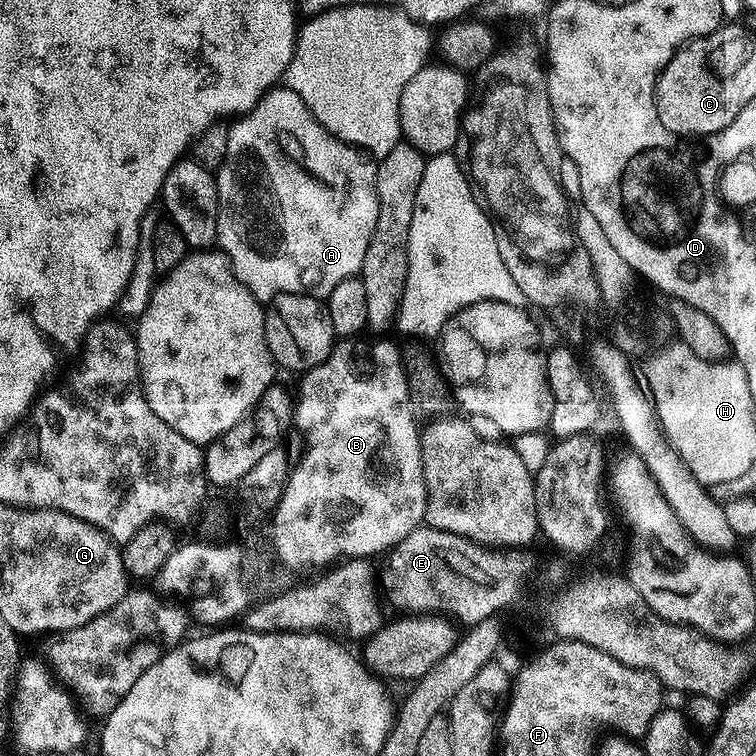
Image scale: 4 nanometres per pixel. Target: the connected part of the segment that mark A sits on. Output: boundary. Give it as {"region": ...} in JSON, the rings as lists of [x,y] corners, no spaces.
{"region":[[[277,86],[269,90],[249,112],[243,113],[239,118],[233,119],[229,127],[229,145],[226,156],[215,173],[216,185],[220,202],[216,213],[218,214],[218,241],[219,251],[228,255],[232,263],[234,274],[246,290],[254,294],[254,298],[261,302],[273,300],[280,292],[307,292],[317,298],[327,298],[330,290],[338,286],[338,282],[351,280],[357,275],[366,258],[366,246],[370,246],[370,238],[374,234],[374,226],[378,222],[378,194],[376,193],[376,166],[377,161],[369,158],[361,149],[353,148],[351,144],[340,140],[330,134],[314,118],[314,114],[287,86]]]}

